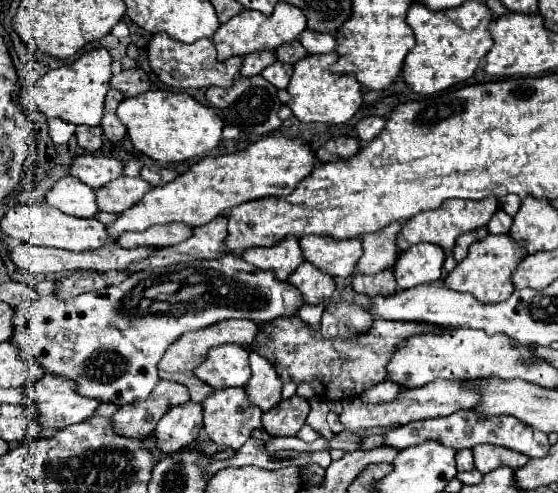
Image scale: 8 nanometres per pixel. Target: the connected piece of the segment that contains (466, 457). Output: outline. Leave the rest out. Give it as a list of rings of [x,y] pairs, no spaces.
[[[470,449],[458,451],[456,467],[458,467],[458,471],[472,471],[474,469],[474,457],[472,457],[472,451]]]

